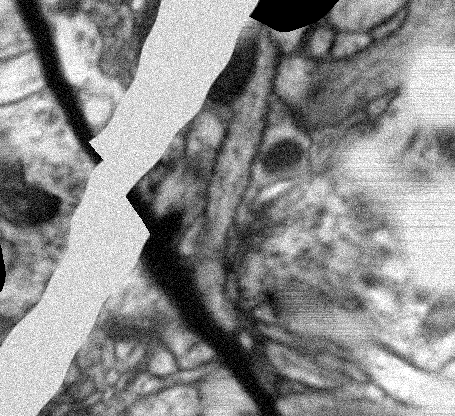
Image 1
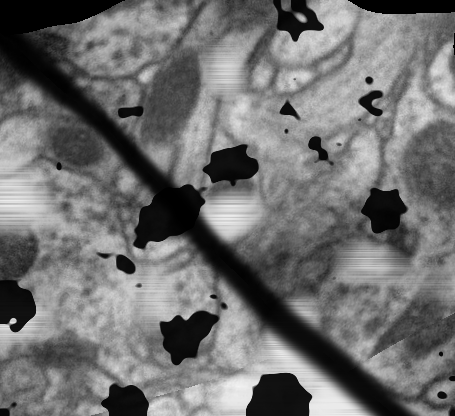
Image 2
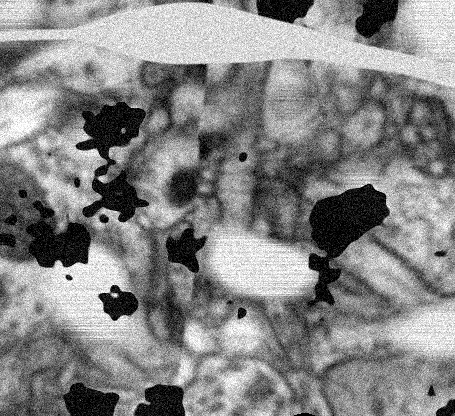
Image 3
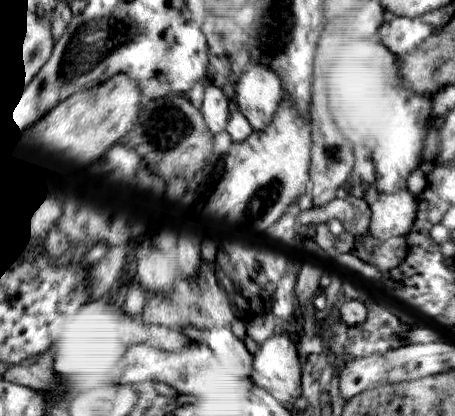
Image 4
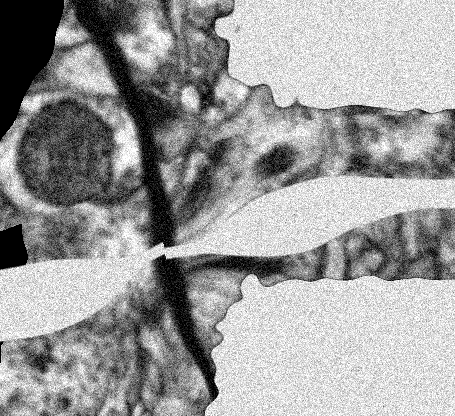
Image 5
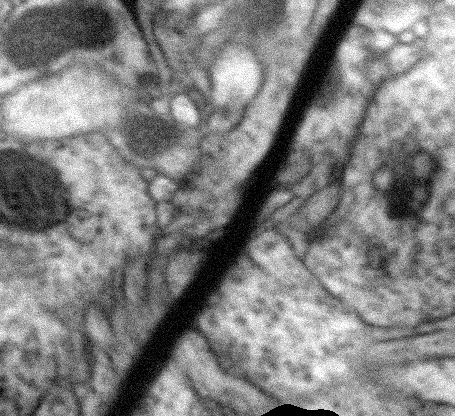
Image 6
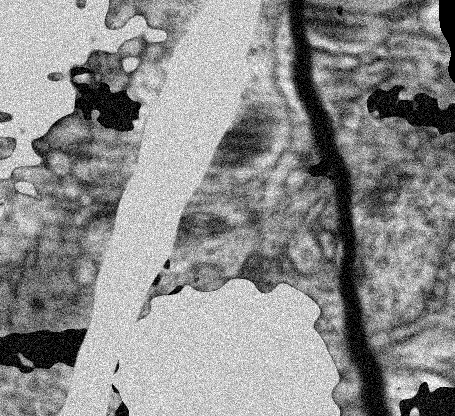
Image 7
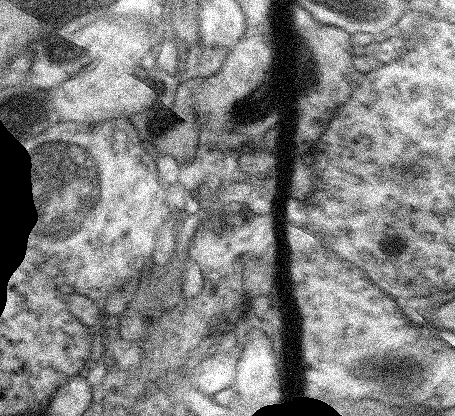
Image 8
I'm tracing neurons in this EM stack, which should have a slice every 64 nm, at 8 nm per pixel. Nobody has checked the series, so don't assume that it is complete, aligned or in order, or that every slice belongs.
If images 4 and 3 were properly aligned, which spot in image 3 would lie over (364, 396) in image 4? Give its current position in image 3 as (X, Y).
(343, 368)

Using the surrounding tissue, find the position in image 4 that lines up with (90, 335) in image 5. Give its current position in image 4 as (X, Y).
(73, 261)

